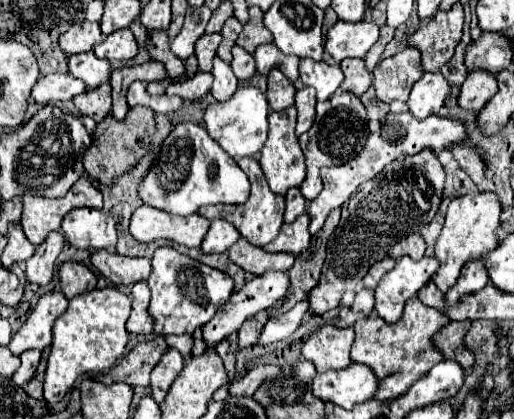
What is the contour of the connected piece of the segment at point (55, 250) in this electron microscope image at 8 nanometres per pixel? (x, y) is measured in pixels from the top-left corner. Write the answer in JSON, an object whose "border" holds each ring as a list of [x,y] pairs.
{"border":[[[53,232],[47,240],[37,248],[37,252],[27,260],[27,280],[39,286],[47,286],[55,274],[55,260],[65,246],[65,238],[61,232]]]}

